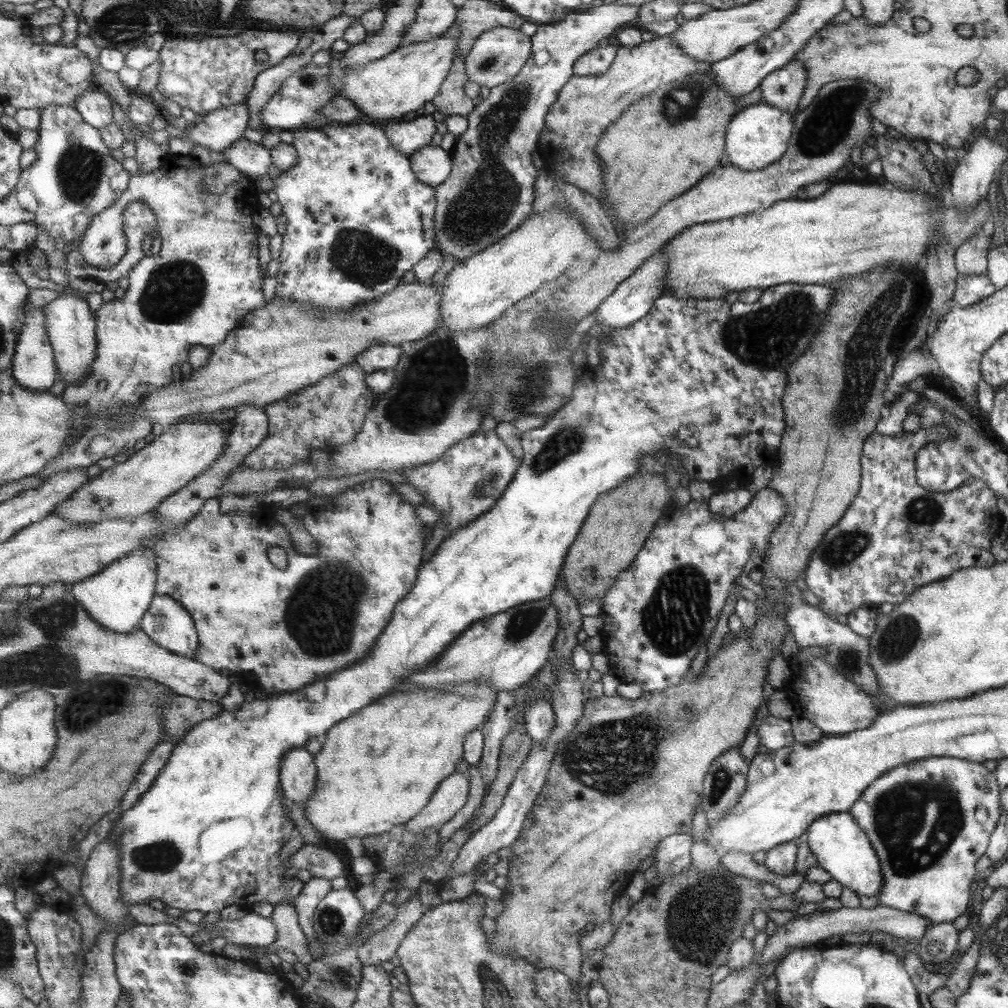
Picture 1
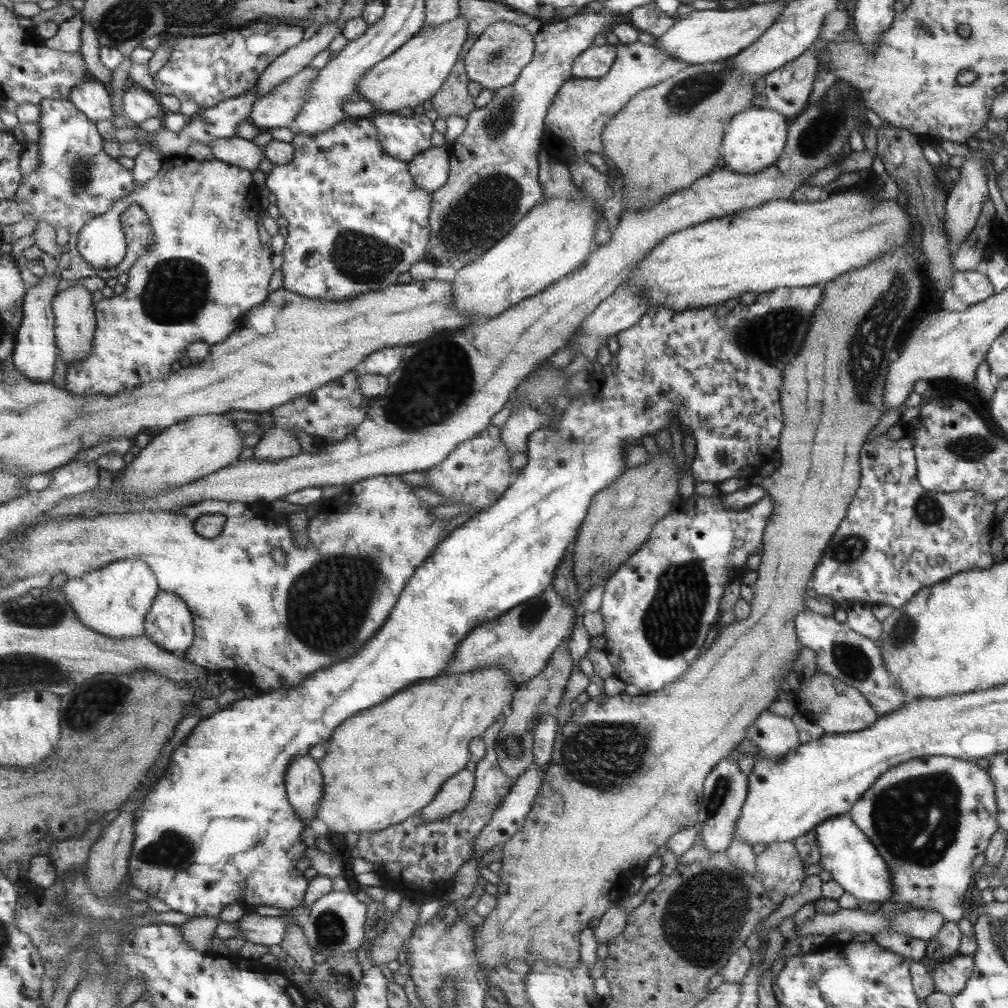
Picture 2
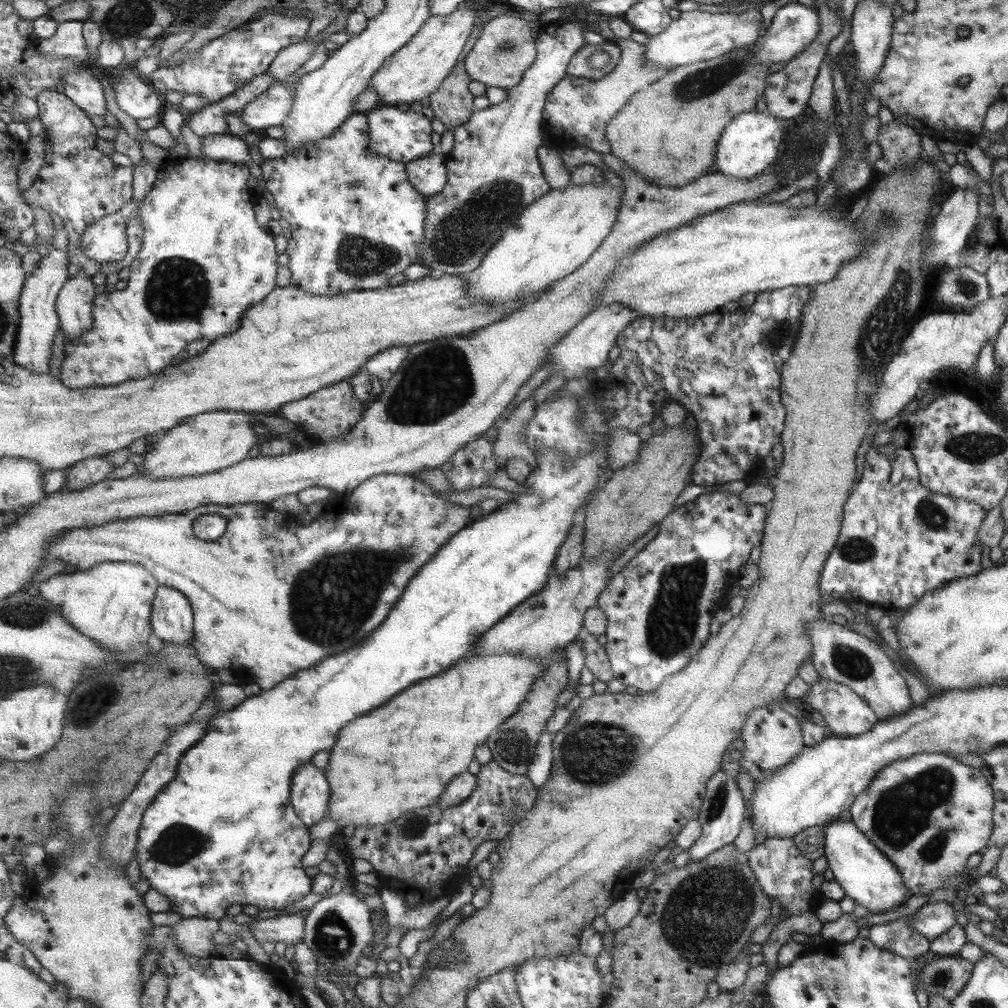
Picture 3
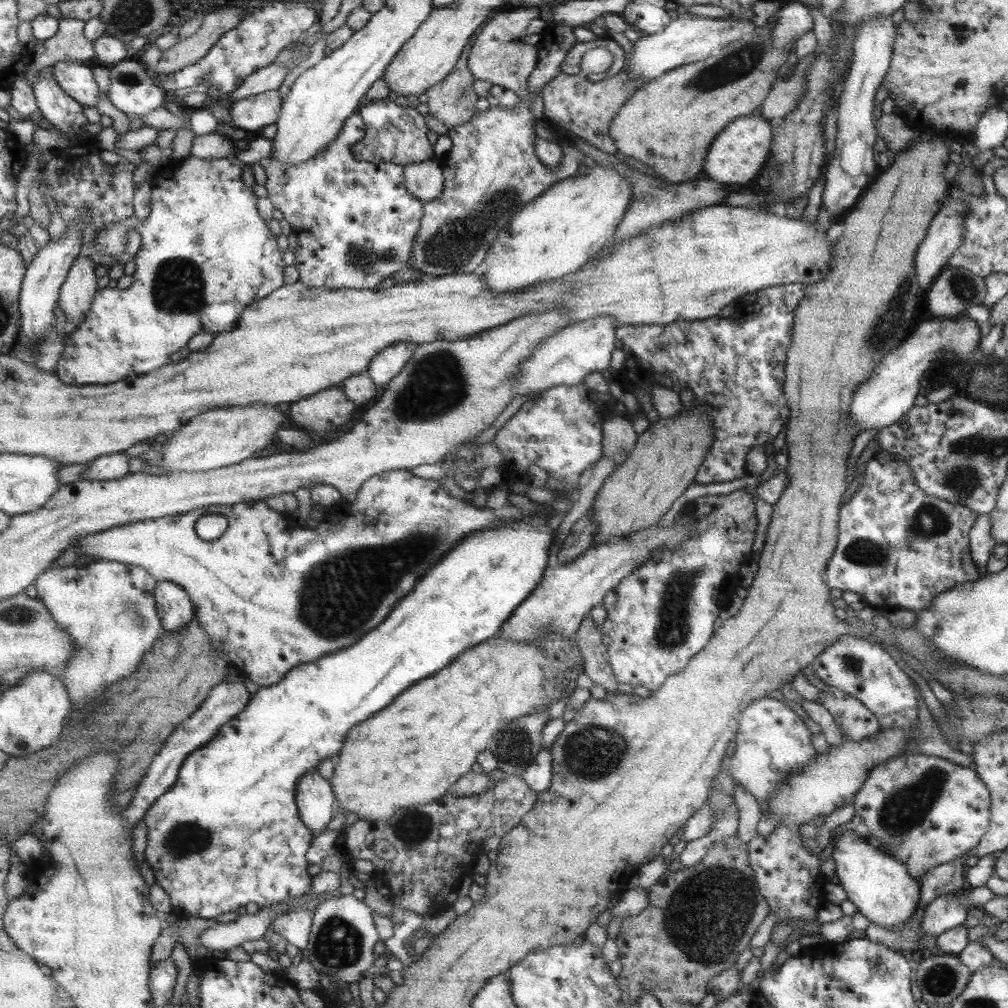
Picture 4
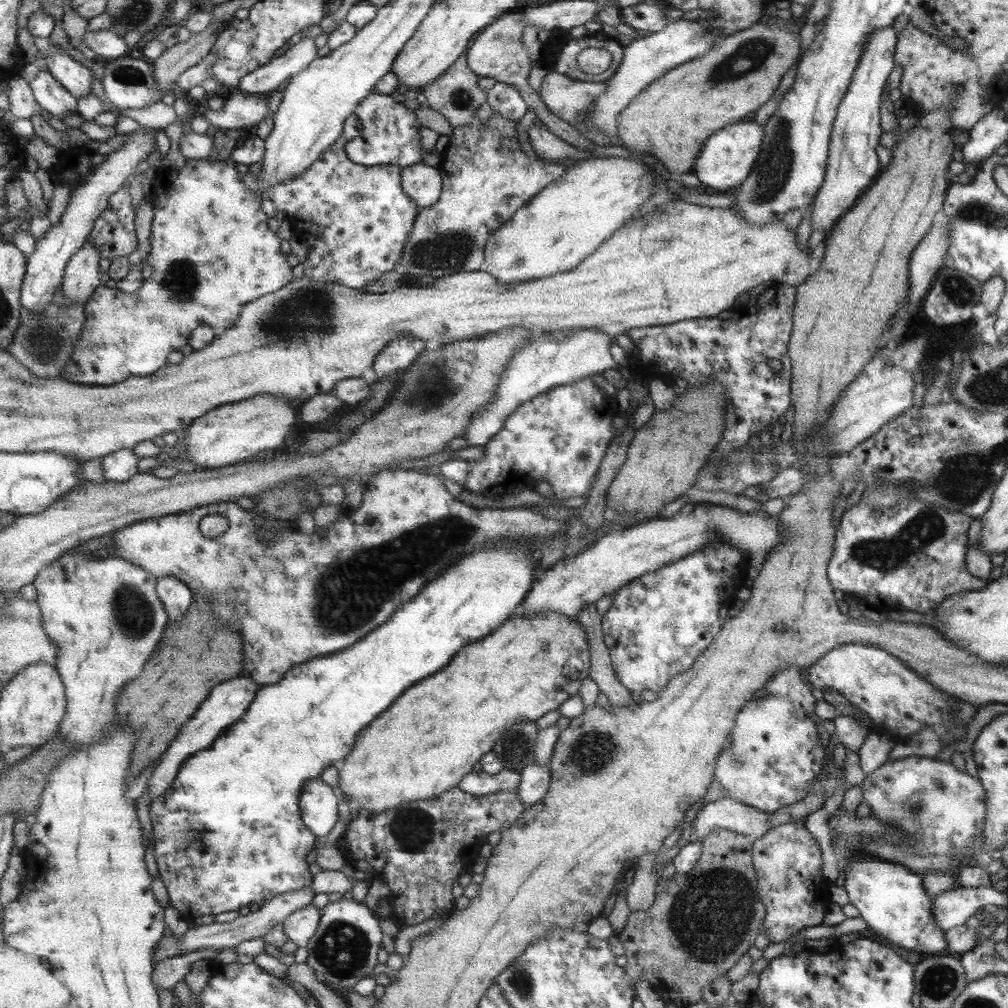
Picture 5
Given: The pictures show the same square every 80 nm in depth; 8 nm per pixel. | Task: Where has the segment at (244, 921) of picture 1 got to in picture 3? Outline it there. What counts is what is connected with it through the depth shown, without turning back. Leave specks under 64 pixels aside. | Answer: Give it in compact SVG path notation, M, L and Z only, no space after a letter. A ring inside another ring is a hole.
M297 913L261 919L252 924L252 934L259 943L283 942L294 945L304 940L305 919Z

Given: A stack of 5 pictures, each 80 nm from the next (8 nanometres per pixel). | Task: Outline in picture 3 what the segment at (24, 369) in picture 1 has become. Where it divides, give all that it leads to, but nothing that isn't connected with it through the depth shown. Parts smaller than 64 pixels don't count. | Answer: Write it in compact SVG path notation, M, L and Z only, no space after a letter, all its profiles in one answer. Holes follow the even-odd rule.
M50 250L38 264L38 268L28 277L20 301L22 321L18 332L13 359L21 367L37 374L51 372L51 358L53 358L53 342L60 328L60 316L57 312L57 302L61 289L69 276L69 250Z

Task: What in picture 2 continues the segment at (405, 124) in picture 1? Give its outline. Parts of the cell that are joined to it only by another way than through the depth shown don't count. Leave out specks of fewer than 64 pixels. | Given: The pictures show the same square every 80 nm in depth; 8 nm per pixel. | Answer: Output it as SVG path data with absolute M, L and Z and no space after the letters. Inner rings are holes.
M379 112L373 120L385 150L399 160L404 160L408 163L419 153L433 147L433 144L431 144L431 138L433 138L433 132L435 132L433 121L424 114L417 113L411 117L403 117L391 112Z

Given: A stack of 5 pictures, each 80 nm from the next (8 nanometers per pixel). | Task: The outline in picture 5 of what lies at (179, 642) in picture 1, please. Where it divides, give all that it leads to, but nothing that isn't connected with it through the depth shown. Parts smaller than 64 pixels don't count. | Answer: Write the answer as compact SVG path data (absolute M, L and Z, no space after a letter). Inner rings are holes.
M174 576L159 578L157 592L170 622L183 620L195 600L195 594L189 586Z

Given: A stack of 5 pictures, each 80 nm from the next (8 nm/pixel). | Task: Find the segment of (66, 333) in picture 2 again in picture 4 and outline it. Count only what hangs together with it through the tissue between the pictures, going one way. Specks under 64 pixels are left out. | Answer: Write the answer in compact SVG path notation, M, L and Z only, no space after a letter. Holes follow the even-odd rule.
M89 257L77 258L62 286L58 304L68 322L82 325L93 302L103 290L103 281L95 274L97 265Z

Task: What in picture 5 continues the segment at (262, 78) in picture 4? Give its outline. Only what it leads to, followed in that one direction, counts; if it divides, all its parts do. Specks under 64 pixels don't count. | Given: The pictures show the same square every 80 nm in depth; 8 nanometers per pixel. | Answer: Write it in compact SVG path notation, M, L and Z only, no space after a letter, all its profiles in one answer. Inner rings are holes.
M305 38L297 44L287 47L269 64L242 78L240 92L256 95L283 90L291 77L305 70L318 57L314 40Z

